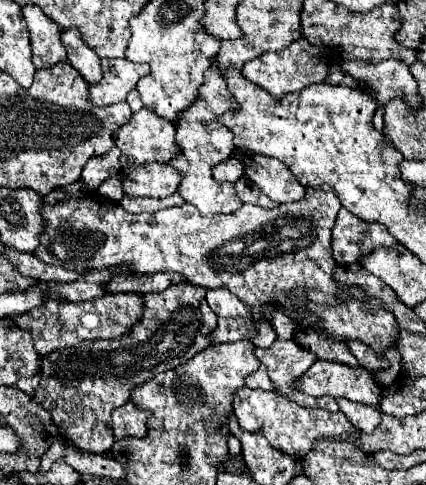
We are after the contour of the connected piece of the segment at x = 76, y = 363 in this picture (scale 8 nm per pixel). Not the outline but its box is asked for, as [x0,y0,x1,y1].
[34,283,218,453]

